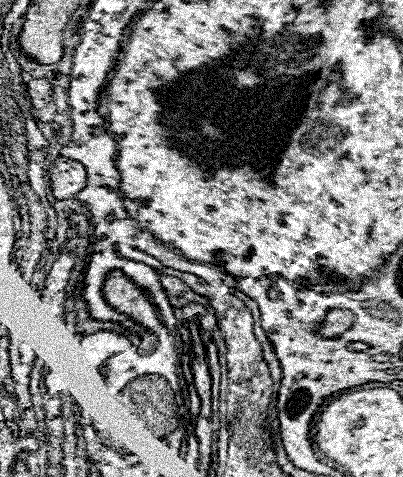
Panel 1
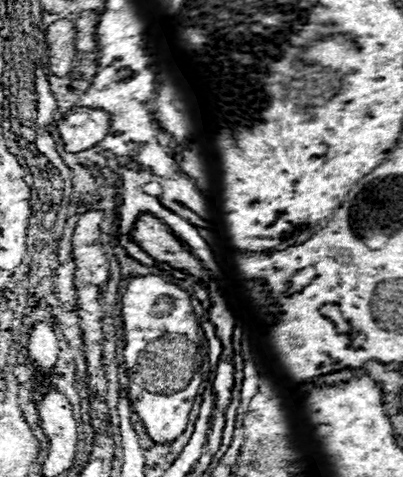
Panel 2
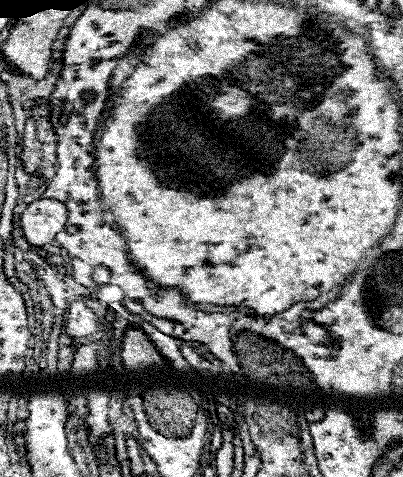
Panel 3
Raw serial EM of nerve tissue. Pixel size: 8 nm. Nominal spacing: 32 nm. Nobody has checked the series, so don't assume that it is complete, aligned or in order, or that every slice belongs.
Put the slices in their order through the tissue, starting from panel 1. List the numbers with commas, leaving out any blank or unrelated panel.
1, 2, 3

